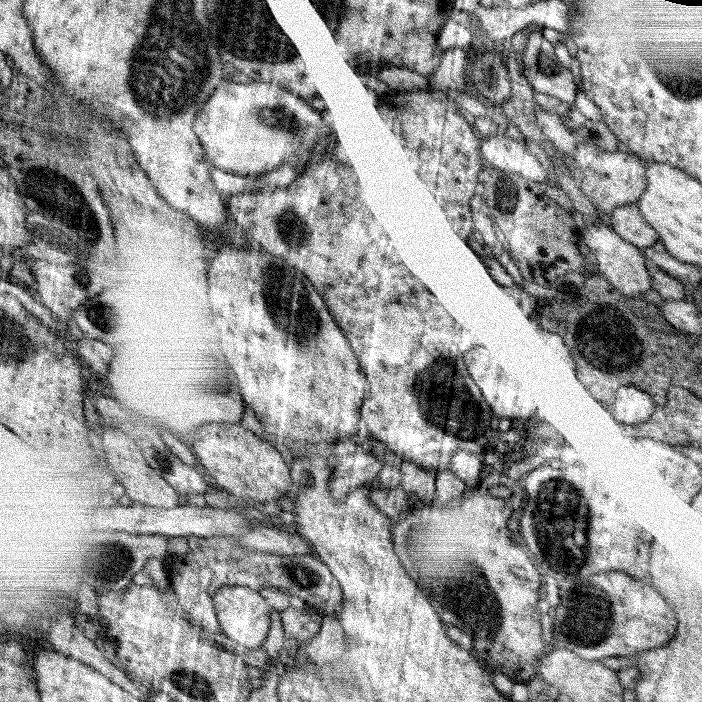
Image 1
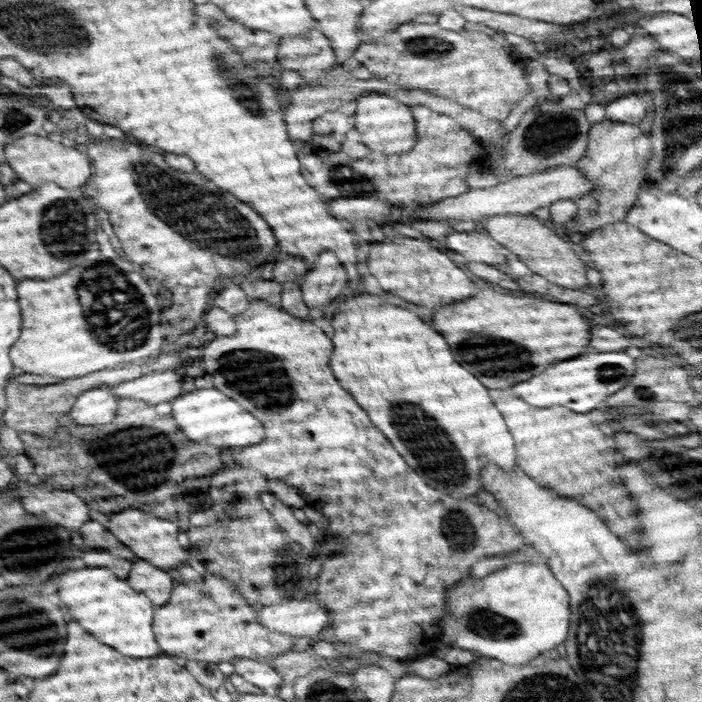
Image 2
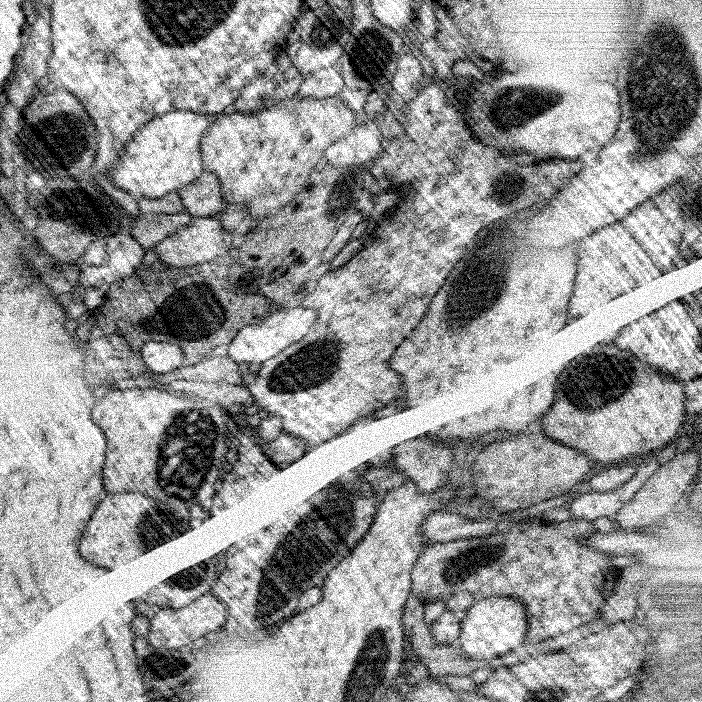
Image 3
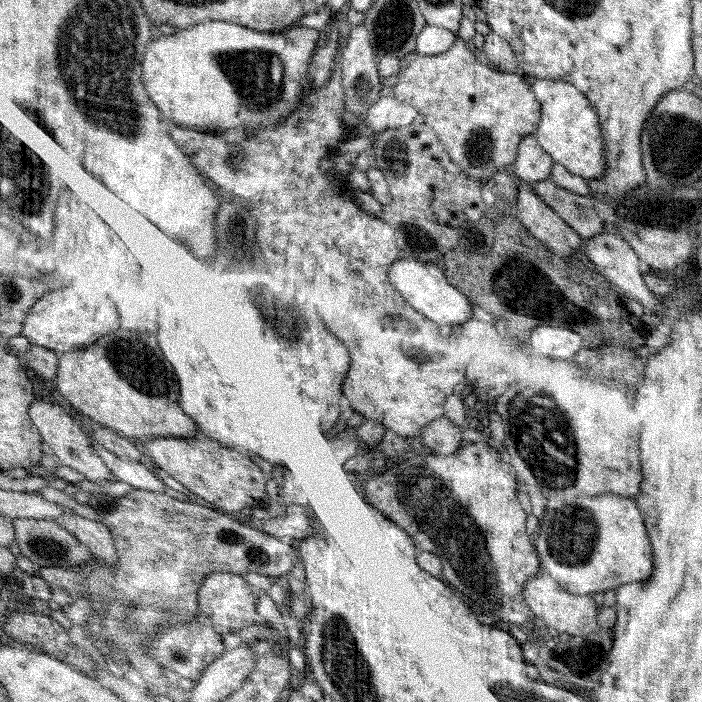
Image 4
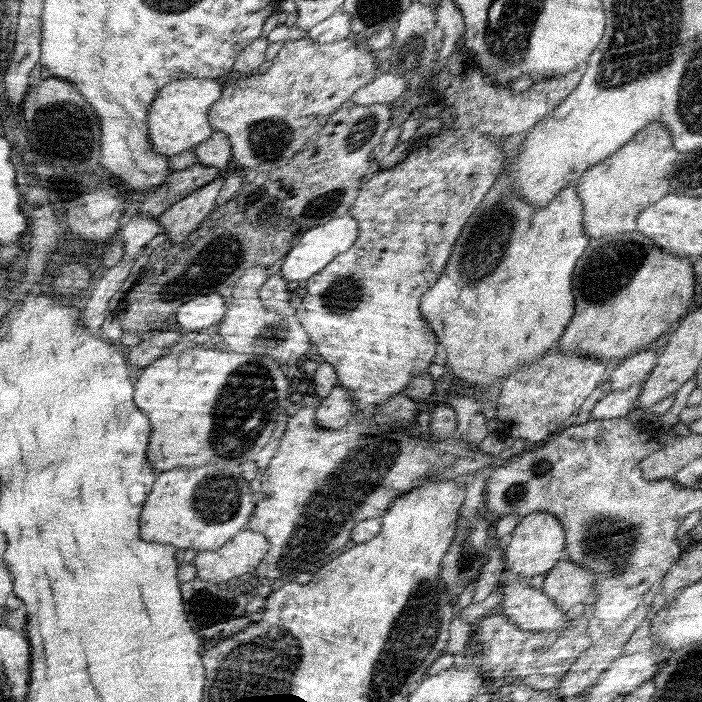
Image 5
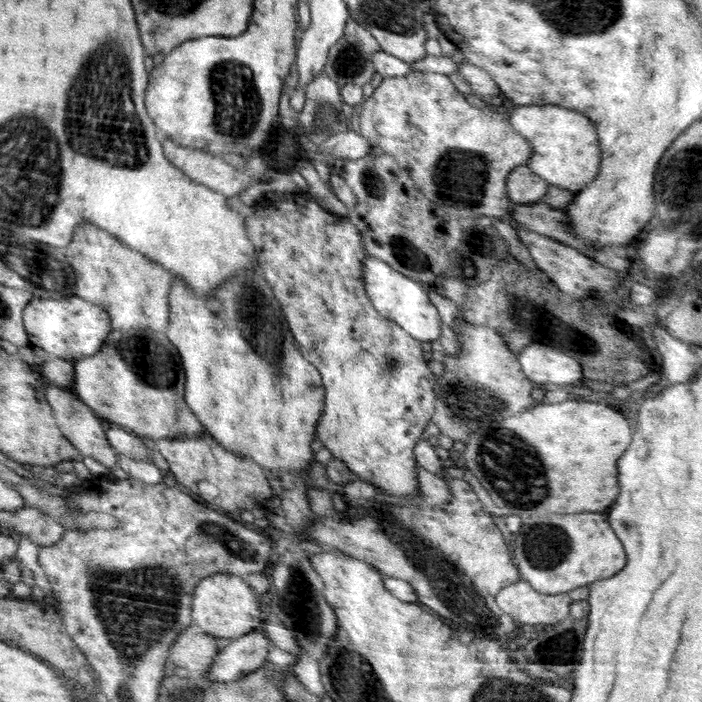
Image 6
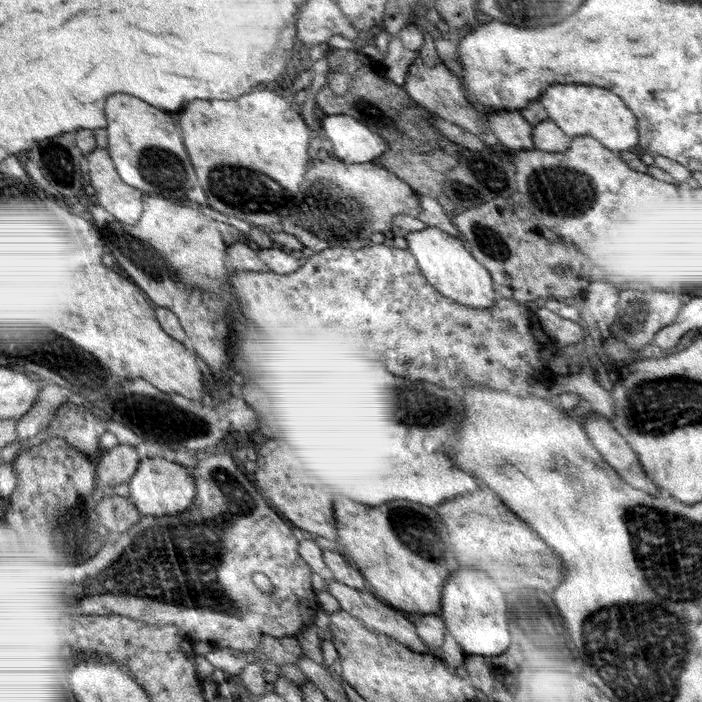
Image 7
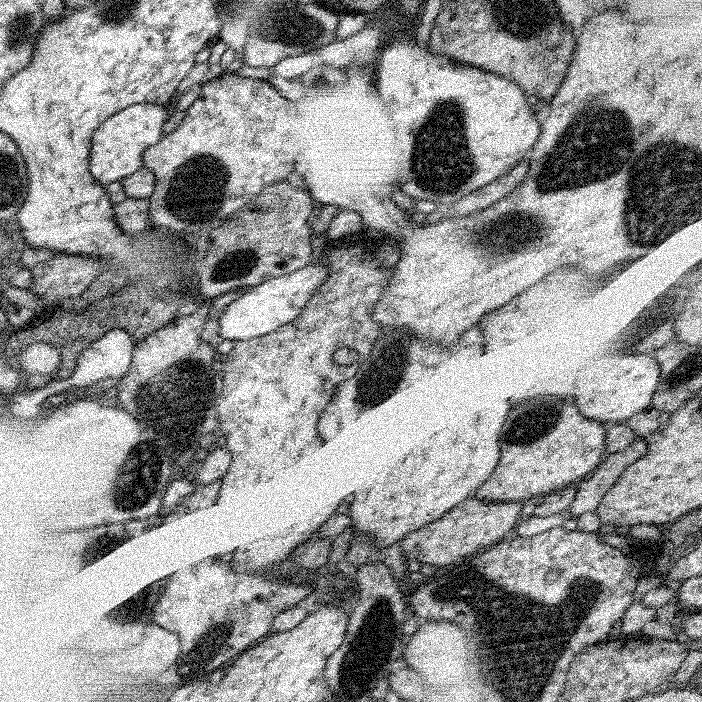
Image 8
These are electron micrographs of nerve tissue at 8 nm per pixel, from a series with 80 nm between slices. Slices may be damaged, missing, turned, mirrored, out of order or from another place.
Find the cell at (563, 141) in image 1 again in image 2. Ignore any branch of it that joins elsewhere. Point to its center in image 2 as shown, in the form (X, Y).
(268, 679)

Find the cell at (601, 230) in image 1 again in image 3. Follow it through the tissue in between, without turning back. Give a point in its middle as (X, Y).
(206, 238)

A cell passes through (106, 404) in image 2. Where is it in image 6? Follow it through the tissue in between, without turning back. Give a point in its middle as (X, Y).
(544, 365)

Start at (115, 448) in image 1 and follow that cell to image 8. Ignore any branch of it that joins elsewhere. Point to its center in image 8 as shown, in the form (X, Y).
(590, 492)

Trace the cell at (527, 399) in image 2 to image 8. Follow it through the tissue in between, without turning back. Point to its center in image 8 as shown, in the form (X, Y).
(611, 389)

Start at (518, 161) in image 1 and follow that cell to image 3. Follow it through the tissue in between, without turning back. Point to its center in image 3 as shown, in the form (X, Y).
(361, 145)

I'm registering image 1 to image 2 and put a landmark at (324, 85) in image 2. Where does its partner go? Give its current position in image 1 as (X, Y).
(292, 671)

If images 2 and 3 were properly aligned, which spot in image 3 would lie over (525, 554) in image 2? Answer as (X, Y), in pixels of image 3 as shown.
(579, 159)

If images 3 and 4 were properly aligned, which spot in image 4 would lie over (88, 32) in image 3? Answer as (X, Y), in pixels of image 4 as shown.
(654, 22)

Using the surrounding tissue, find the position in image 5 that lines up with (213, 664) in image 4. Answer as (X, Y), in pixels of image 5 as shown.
(554, 598)

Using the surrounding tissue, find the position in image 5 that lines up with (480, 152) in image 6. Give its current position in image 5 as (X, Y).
(253, 120)

